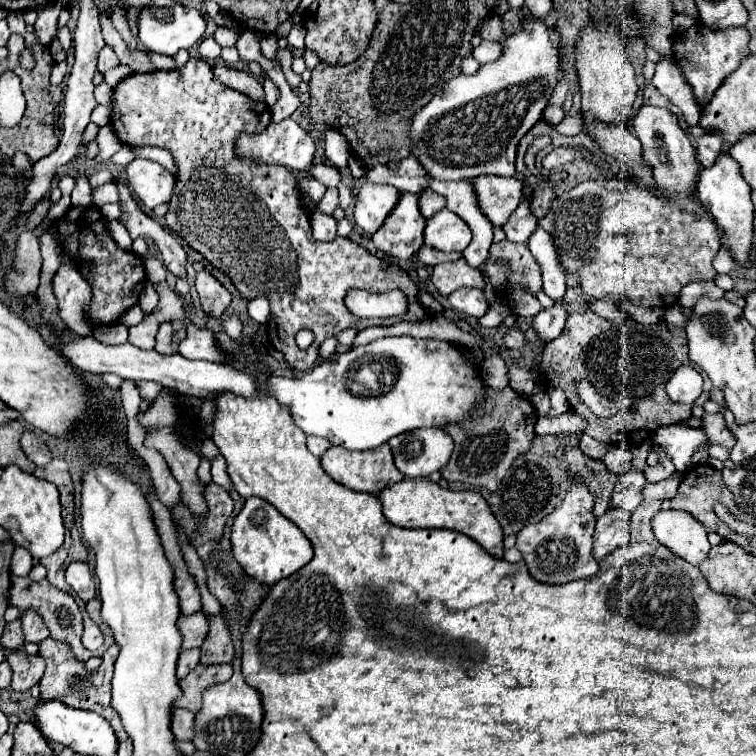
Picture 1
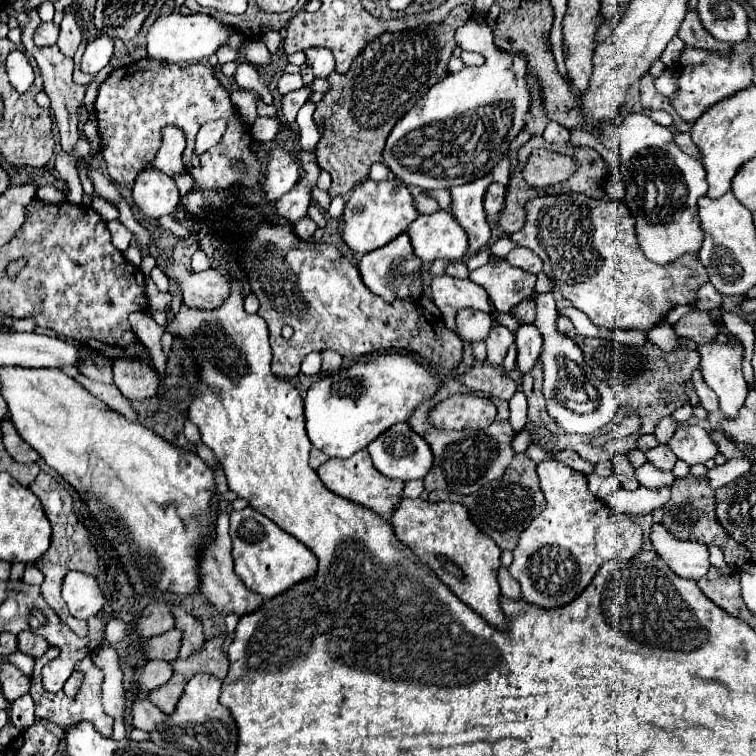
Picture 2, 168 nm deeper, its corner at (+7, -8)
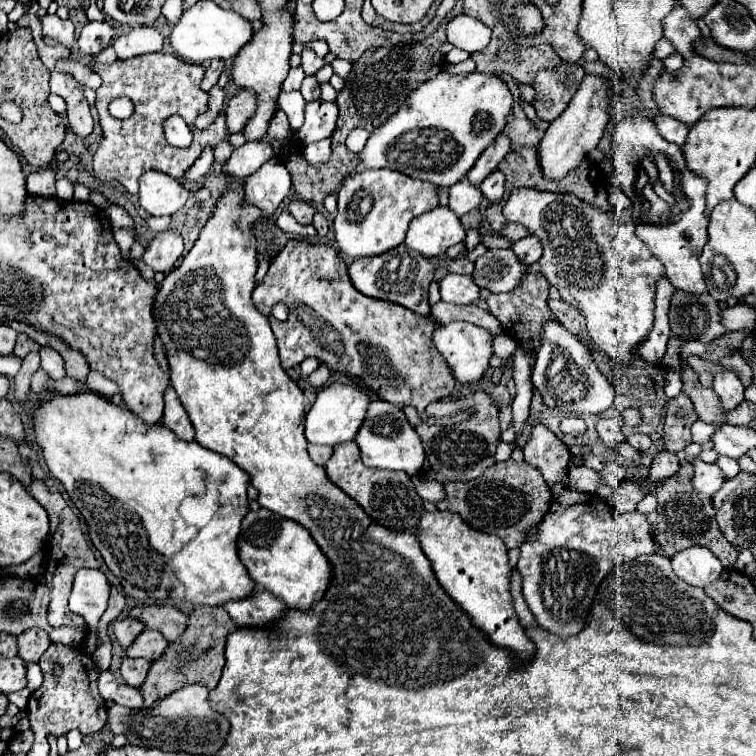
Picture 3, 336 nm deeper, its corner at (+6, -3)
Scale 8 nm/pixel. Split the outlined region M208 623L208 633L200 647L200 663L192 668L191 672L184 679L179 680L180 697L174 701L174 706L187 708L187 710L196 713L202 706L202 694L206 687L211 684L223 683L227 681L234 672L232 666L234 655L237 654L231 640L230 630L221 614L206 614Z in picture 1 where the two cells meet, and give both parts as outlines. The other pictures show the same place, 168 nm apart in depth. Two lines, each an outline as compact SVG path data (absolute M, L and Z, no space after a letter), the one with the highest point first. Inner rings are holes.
M206 614L208 633L200 647L203 664L232 664L237 654L231 640L230 630L221 614Z
M230 663L196 664L184 679L179 680L180 697L174 701L174 706L187 708L196 713L202 706L202 694L211 684L223 683L233 675L234 667Z

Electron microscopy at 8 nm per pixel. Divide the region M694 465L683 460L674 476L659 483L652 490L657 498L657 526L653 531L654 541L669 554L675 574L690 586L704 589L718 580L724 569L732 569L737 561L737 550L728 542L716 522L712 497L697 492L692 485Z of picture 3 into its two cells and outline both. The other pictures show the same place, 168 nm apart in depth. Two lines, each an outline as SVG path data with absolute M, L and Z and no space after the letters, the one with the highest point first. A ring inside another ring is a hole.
M685 459L679 462L674 476L659 483L656 489L652 490L657 498L657 526L653 531L654 541L669 556L693 546L702 546L711 550L719 558L724 569L732 569L737 561L738 551L733 544L726 540L719 529L712 506L712 497L701 494L693 488L693 476L694 465L692 461Z
M702 546L682 550L670 556L670 562L681 580L701 589L718 580L724 572L719 558Z

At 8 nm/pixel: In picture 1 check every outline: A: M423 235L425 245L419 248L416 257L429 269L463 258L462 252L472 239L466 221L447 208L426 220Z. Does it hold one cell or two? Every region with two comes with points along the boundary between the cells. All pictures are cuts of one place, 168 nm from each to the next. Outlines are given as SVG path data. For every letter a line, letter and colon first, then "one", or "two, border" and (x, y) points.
A: two, border (425, 246), (445, 252), (461, 252)

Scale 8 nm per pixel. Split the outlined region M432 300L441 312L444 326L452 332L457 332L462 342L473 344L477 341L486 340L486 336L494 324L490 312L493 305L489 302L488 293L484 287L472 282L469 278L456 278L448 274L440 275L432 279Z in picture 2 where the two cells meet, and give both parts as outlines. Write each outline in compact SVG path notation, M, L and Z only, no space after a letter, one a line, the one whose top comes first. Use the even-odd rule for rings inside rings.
M448 274L432 279L432 300L441 312L444 326L452 332L456 330L456 313L462 308L471 308L490 314L493 305L489 302L484 287L469 278L456 278Z
M471 308L458 310L455 319L457 335L469 345L486 340L494 324L490 314Z

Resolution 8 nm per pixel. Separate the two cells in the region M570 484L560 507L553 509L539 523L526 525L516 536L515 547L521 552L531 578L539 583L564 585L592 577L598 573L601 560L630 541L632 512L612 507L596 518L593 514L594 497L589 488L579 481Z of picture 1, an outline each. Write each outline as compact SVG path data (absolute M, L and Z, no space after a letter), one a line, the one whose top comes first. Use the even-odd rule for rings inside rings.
M573 481L567 488L560 507L553 509L544 520L526 525L517 533L515 547L521 552L531 578L539 583L564 585L578 579L596 575L600 562L593 555L593 533L596 515L593 514L594 497L589 488Z
M619 507L609 508L603 515L596 518L592 553L598 562L630 541L629 521L631 518L632 512Z

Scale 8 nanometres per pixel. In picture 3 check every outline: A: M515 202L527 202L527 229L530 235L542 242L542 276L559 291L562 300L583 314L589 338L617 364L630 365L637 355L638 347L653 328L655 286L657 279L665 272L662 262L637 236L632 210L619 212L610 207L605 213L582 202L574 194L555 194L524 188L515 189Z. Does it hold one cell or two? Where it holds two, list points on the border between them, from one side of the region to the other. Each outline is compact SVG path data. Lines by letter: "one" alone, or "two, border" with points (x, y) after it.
A: one

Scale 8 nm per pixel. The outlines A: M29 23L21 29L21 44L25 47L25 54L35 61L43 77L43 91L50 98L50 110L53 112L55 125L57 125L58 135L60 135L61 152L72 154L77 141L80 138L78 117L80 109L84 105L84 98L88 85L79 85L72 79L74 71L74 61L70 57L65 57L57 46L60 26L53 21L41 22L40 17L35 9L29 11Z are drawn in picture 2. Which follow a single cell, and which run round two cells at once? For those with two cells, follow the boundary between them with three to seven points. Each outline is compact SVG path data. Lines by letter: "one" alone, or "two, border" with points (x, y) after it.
A: two, border (41, 22), (33, 32), (32, 40), (41, 47), (56, 46)

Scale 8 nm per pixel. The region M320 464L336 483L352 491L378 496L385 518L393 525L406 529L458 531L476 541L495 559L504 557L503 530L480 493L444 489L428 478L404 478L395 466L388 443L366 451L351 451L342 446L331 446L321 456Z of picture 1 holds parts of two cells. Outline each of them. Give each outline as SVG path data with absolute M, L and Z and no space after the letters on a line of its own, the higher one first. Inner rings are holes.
M382 443L379 447L366 451L351 451L342 446L331 446L321 456L320 464L336 483L340 483L352 491L372 493L376 496L381 494L387 486L404 479L404 475L395 466L388 443Z
M404 478L387 486L378 495L385 518L406 529L449 529L467 535L495 559L504 557L503 530L492 515L486 499L477 491L454 491L443 488L428 478Z

